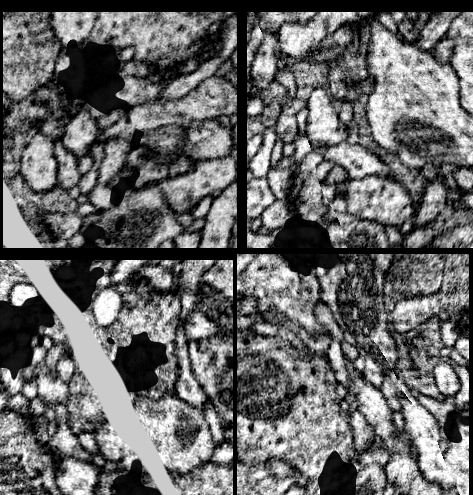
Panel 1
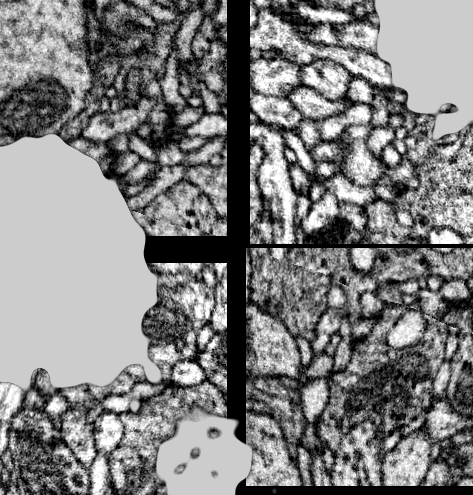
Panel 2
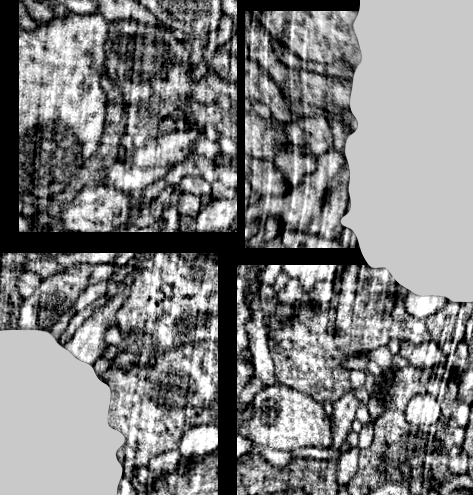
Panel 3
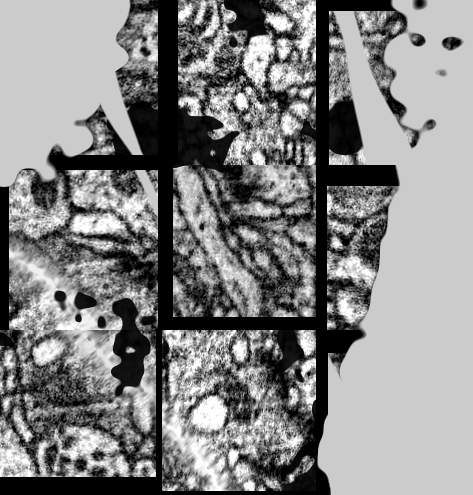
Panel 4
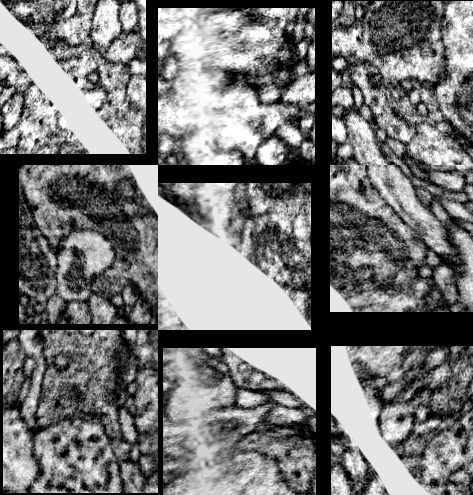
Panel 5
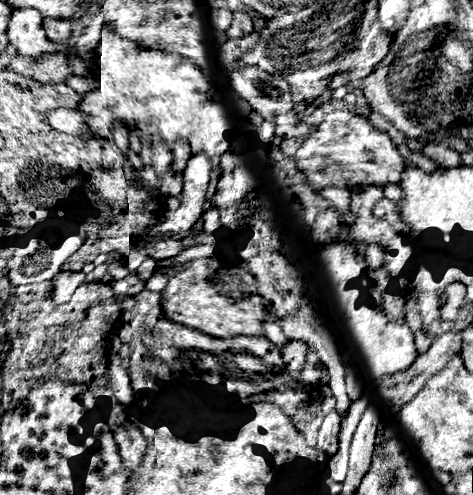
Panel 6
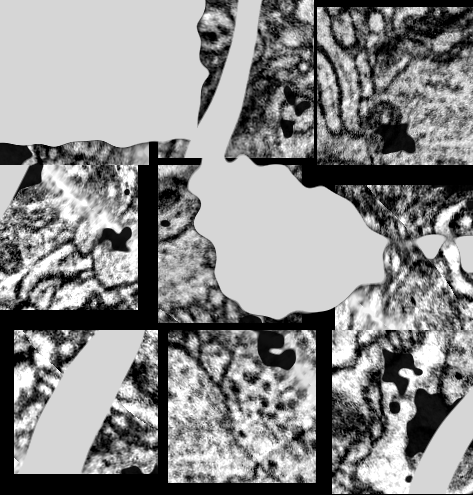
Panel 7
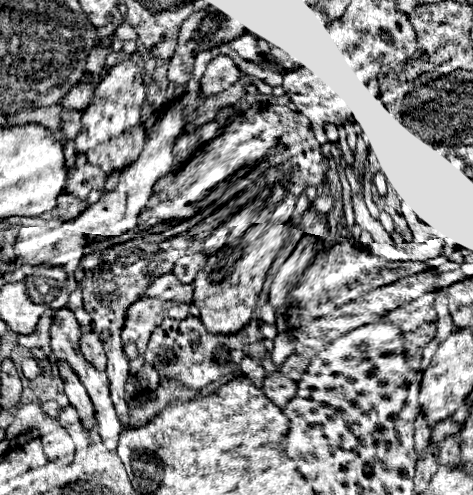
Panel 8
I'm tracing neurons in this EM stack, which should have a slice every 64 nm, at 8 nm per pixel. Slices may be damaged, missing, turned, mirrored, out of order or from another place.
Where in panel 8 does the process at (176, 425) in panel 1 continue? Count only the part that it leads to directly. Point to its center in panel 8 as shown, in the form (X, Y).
(225, 290)

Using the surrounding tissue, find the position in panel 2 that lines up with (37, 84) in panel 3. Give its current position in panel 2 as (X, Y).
(34, 35)

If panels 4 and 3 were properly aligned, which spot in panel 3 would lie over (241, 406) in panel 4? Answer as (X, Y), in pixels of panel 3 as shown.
(392, 292)

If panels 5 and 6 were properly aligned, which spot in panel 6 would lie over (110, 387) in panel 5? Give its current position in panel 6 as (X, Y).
(95, 348)

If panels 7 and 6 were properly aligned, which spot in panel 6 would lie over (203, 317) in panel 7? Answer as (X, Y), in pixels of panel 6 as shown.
(157, 171)

